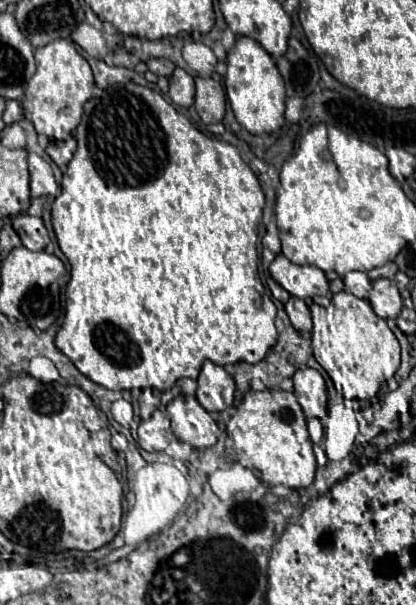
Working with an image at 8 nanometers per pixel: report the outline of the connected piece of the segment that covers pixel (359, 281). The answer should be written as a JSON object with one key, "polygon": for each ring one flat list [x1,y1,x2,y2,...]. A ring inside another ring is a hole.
{"polygon":[[351,271,351,273,343,275,343,283,345,283,345,291,349,291,355,297,367,299,369,289,371,289,371,281,369,281,369,277,365,273]]}

